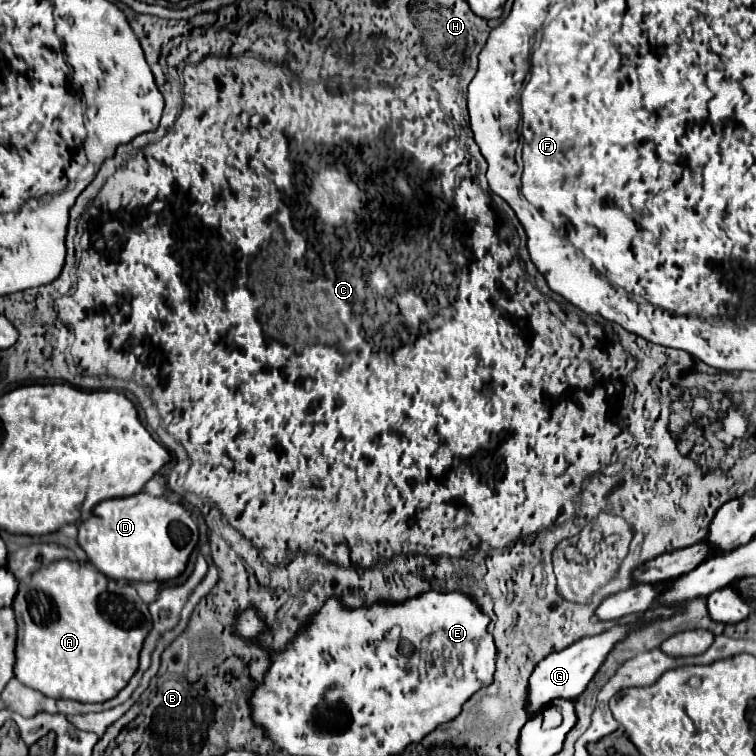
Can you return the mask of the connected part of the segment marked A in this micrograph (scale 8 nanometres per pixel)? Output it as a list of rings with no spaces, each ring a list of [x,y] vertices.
[[[68,559],[38,569],[30,583],[22,583],[16,593],[14,611],[20,629],[16,643],[16,679],[48,697],[74,699],[80,703],[102,703],[114,699],[128,685],[138,669],[144,639],[152,629],[148,605],[140,599],[134,585],[108,579],[92,565],[78,565]]]

